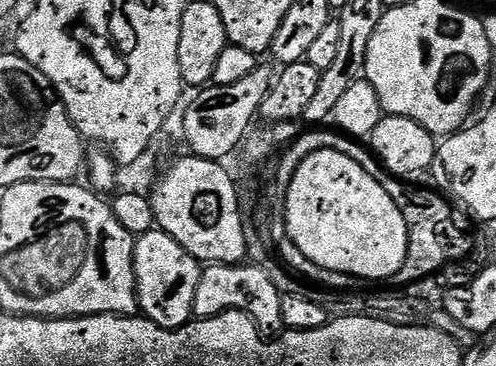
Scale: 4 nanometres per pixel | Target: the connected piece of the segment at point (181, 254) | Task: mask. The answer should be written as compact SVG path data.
M155 228L133 243L137 281L137 305L144 317L168 330L178 330L193 318L195 291L199 288L202 263L188 254L167 231Z

